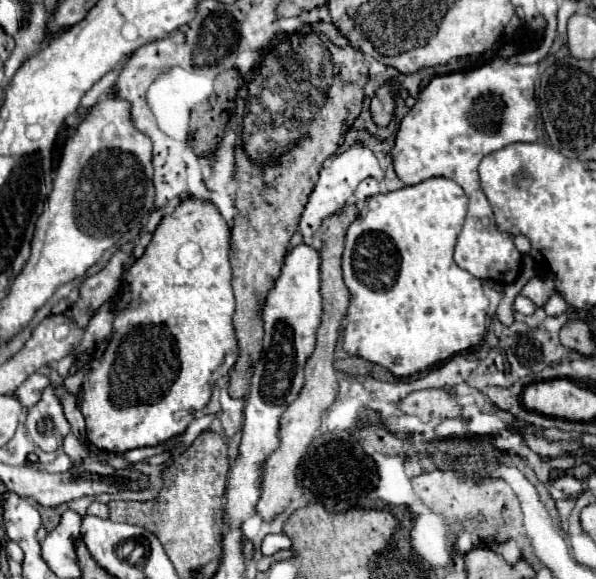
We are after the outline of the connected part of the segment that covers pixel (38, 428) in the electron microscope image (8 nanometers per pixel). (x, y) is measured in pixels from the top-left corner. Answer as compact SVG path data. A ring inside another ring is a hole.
M47 387L41 395L41 401L27 411L27 431L31 439L43 451L57 451L71 431L69 421L63 415L63 405L53 387Z

